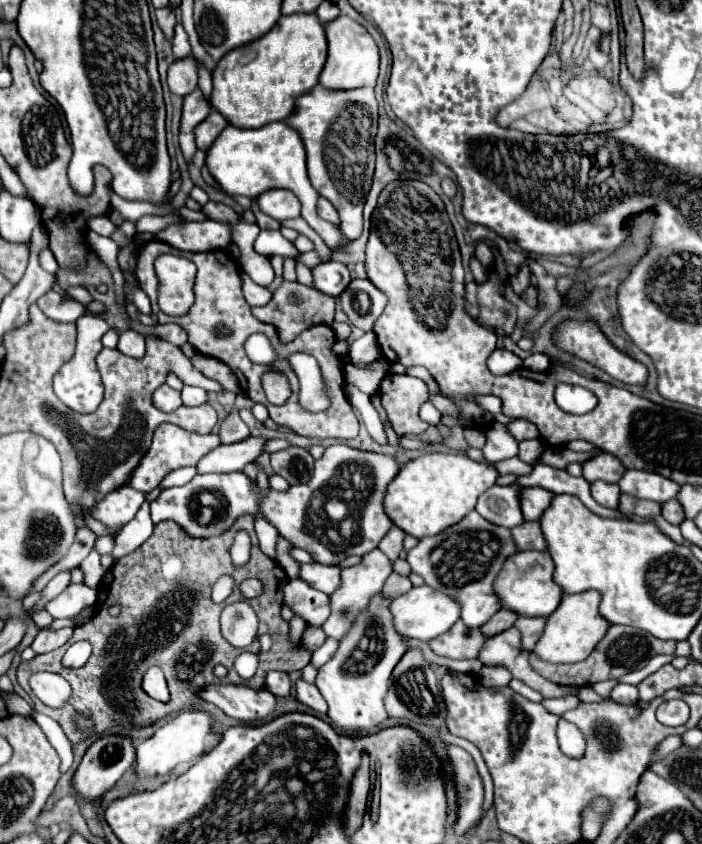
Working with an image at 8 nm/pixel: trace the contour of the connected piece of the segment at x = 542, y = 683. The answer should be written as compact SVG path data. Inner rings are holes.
M509 628L501 634L487 638L483 652L479 654L483 664L503 664L511 670L511 674L523 680L527 686L539 690L545 698L561 698L567 694L577 694L579 688L557 686L545 678L541 678L529 664L529 652L521 646L521 632L517 628Z

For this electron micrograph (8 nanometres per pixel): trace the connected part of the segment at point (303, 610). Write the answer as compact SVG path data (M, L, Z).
M289 580L285 592L285 604L293 608L295 614L303 616L309 626L321 626L329 614L329 596L325 592L319 592L305 584L303 580Z

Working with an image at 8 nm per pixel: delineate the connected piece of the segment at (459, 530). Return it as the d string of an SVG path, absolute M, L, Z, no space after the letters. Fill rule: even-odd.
M469 512L461 522L449 526L441 534L421 538L419 544L409 550L407 562L411 564L413 572L423 576L427 586L439 592L447 592L449 596L459 600L463 622L471 628L477 628L501 610L499 598L493 590L493 582L503 562L517 552L519 550L511 538L509 528L491 524L477 512Z

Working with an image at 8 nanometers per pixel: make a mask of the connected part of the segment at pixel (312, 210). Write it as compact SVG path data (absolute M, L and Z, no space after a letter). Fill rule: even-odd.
M271 122L263 128L237 128L229 124L207 150L207 166L213 178L227 194L257 198L259 194L273 188L291 190L303 204L303 218L323 238L331 254L345 250L341 230L335 224L329 224L317 216L319 194L315 192L307 178L305 148L299 132L291 128L287 122Z

